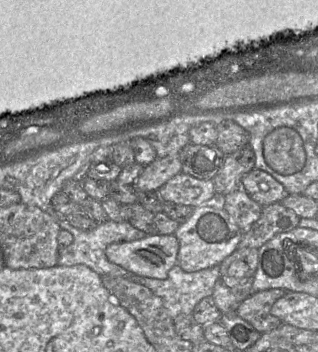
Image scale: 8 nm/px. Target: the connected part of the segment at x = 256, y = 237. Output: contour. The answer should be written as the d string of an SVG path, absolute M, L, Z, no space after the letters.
M273 203L262 208L260 218L242 234L239 249L259 249L275 235L299 227L301 218L281 203Z

